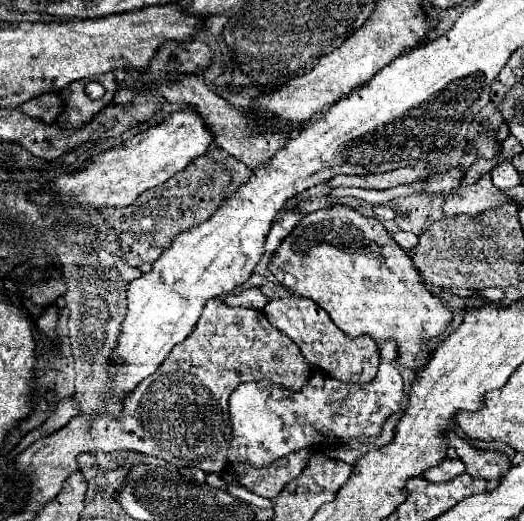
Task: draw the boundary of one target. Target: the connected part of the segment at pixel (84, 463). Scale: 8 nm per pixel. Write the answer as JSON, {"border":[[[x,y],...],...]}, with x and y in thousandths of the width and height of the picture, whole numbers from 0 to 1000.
{"border":[[[155,871],[155,875],[151,875],[151,902],[155,902],[155,910],[158,910],[166,921],[181,917],[181,914],[185,914],[185,902],[189,902],[189,891],[185,891],[181,875],[177,875],[177,871]]]}

